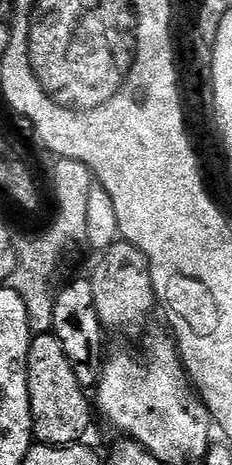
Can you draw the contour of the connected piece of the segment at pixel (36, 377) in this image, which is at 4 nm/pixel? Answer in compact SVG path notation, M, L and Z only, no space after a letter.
M54 334L36 335L32 339L27 355L27 385L34 439L52 446L80 443L91 424L93 404L77 382L77 374L73 374L73 366L69 366L69 358L65 358L65 350L61 350L61 342L57 342Z

